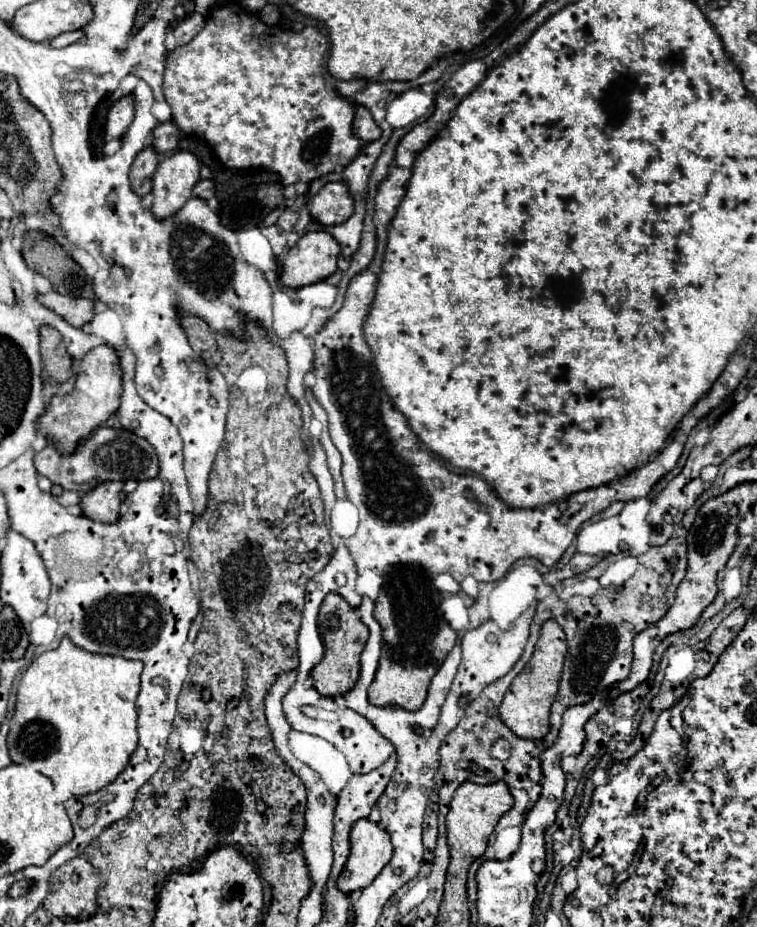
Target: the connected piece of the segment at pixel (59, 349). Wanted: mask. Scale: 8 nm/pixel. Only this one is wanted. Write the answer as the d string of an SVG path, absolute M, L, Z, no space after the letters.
M41 326L41 358L43 366L49 372L49 380L65 382L71 378L71 356L63 344L61 334L51 326Z

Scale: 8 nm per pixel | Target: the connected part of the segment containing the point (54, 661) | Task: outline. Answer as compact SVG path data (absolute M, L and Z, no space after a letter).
M63 638L59 648L43 652L39 658L35 658L31 662L31 666L25 670L19 688L17 688L17 706L15 706L15 714L9 722L9 736L7 736L7 746L9 746L9 754L11 760L15 764L25 764L25 766L33 766L35 770L39 770L41 774L49 776L55 784L55 790L59 794L63 794L65 798L69 796L81 796L81 794L91 794L101 790L103 786L107 786L109 782L113 782L121 770L125 770L125 766L129 764L129 758L133 756L133 752L137 750L137 694L141 690L141 672L143 672L143 662L141 660L127 660L121 656L107 656L107 654L93 654L87 650L81 650L79 646L73 646L71 638Z

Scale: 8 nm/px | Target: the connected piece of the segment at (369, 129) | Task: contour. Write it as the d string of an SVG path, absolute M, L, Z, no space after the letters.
M357 106L355 120L353 120L353 130L363 142L373 142L381 136L381 128L375 124L371 112L365 106Z

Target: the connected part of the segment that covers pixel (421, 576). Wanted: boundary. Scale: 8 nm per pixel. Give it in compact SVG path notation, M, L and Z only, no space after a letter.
M417 564L401 566L395 570L395 574L385 578L379 598L375 602L373 616L383 628L383 656L379 660L375 680L369 686L369 702L375 706L401 706L405 710L419 710L427 698L431 678L435 676L437 668L443 664L443 660L457 642L457 632L443 618L441 594L433 586L431 576L421 566Z

